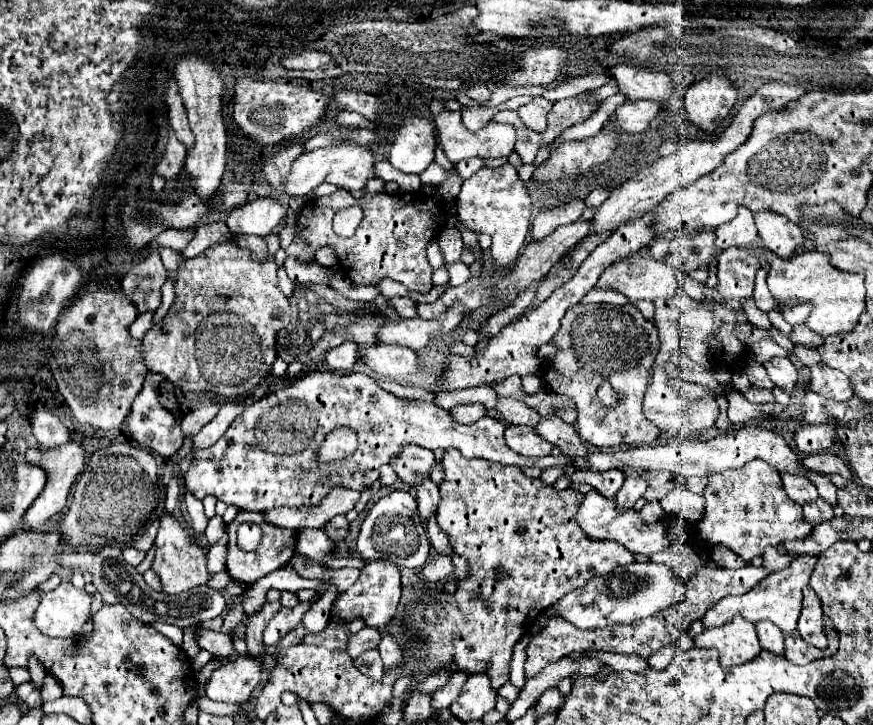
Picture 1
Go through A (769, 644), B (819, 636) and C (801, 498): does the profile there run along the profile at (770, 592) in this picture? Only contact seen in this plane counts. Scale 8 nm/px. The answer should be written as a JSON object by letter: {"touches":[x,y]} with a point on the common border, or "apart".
{"A":{"touches":[773,624]},"B":{"touches":[800,610]},"C":"apart"}

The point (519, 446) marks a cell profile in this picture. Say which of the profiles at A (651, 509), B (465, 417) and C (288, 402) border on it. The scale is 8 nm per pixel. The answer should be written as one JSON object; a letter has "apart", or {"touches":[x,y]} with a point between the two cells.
{"A":"apart","B":"apart","C":{"touches":[516,452]}}

